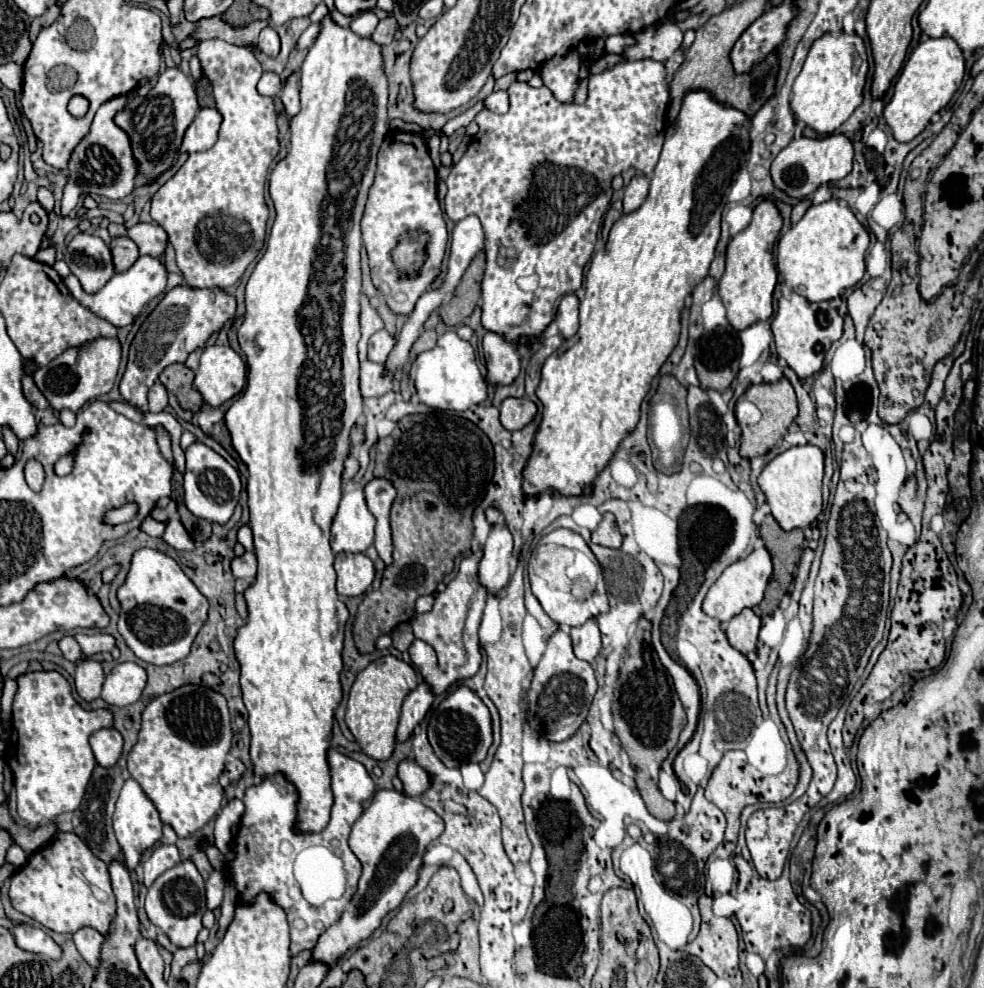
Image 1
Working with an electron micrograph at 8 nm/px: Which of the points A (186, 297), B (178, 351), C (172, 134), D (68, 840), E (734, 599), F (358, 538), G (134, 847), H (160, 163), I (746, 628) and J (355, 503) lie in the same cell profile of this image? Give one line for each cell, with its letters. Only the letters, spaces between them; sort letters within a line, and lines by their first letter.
A B
C H
D
E
F J
G
I

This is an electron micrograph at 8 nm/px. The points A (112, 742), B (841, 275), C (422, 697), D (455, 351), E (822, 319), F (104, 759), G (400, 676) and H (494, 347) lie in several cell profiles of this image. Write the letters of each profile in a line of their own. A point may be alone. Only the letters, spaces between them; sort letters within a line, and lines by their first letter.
A F
B
C
D
E
G
H

